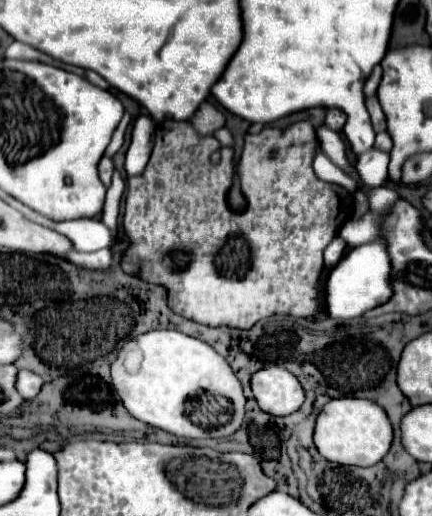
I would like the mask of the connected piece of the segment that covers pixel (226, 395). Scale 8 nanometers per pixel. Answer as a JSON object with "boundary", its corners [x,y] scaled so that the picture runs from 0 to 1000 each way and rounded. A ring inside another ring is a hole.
{"boundary":[[[361,638],[292,657],[255,711],[259,746],[296,800],[412,847],[537,843],[565,816],[560,746],[532,707],[481,665],[417,641]]]}

